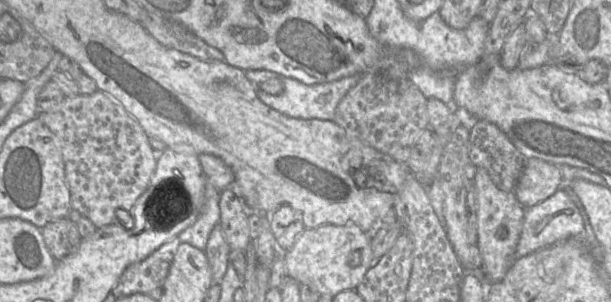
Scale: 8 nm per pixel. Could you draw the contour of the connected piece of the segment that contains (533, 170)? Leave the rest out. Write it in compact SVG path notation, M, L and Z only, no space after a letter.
M529 158L526 159L514 193L526 209L552 196L563 184L563 175L556 164Z

